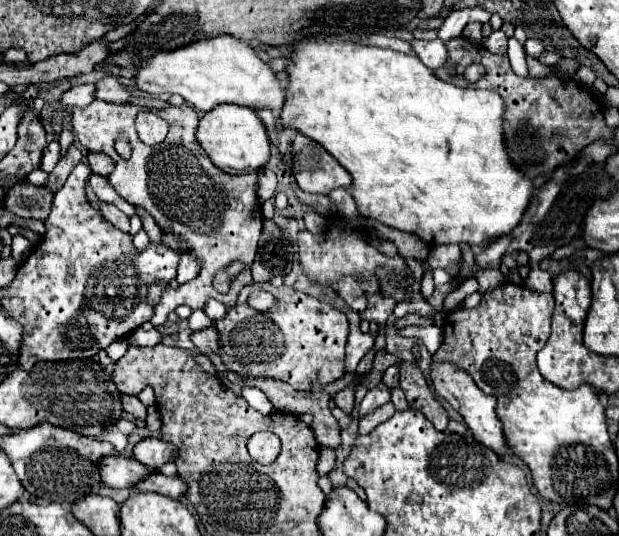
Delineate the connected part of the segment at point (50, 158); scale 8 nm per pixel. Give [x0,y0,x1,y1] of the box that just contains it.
[41,141,61,173]

